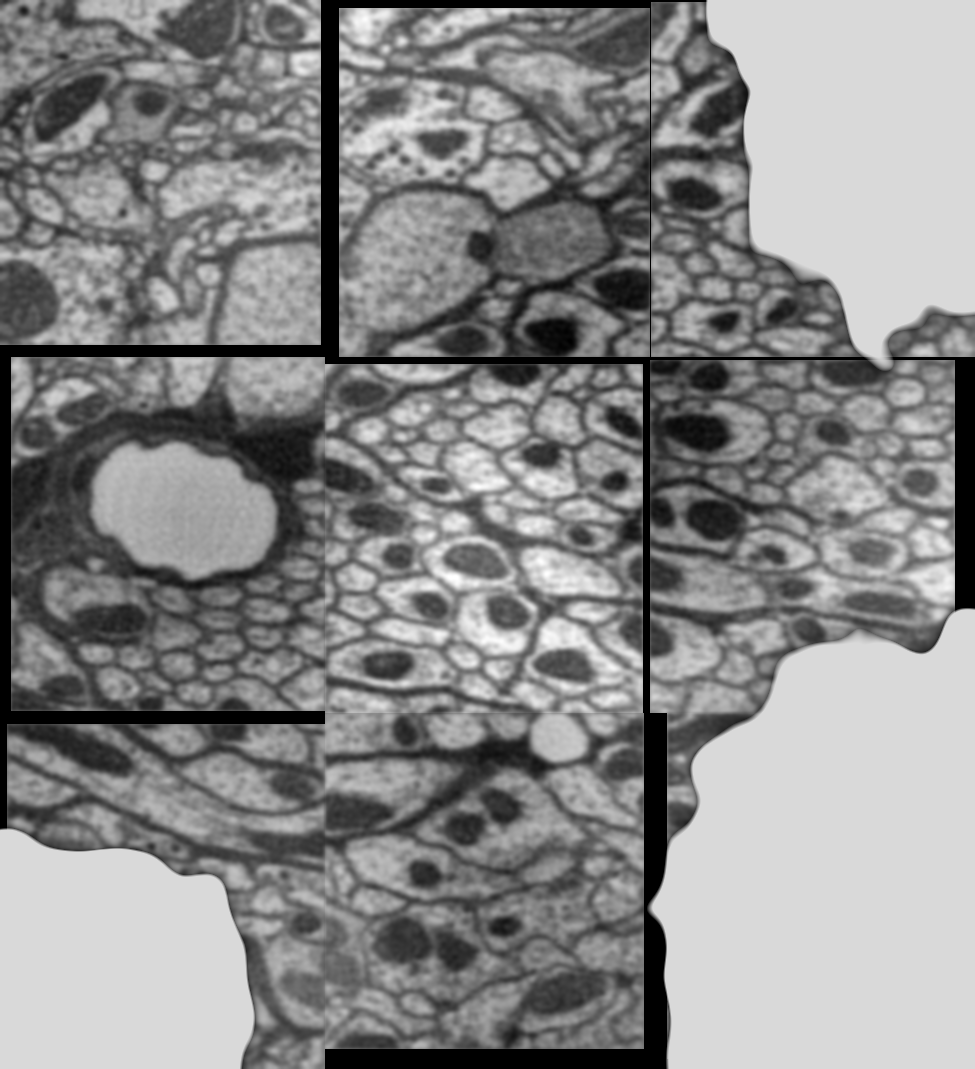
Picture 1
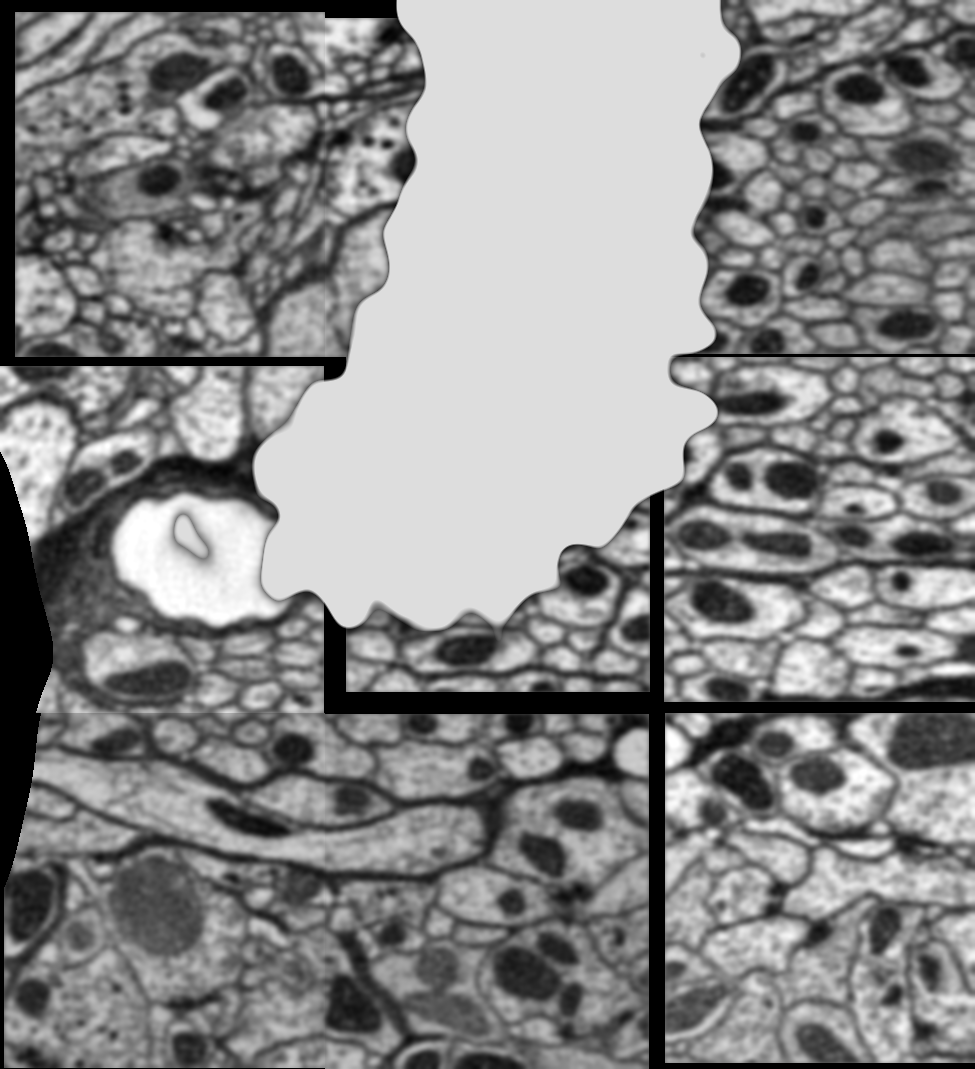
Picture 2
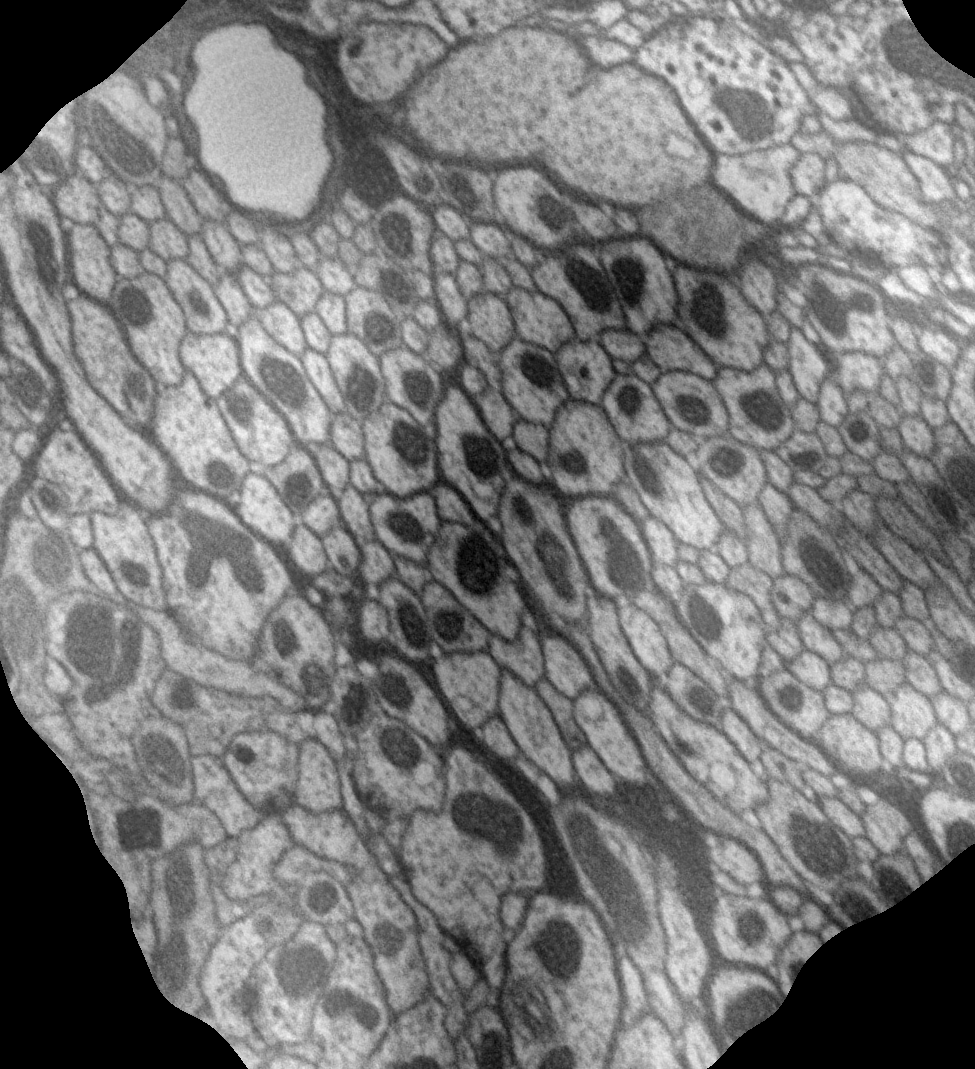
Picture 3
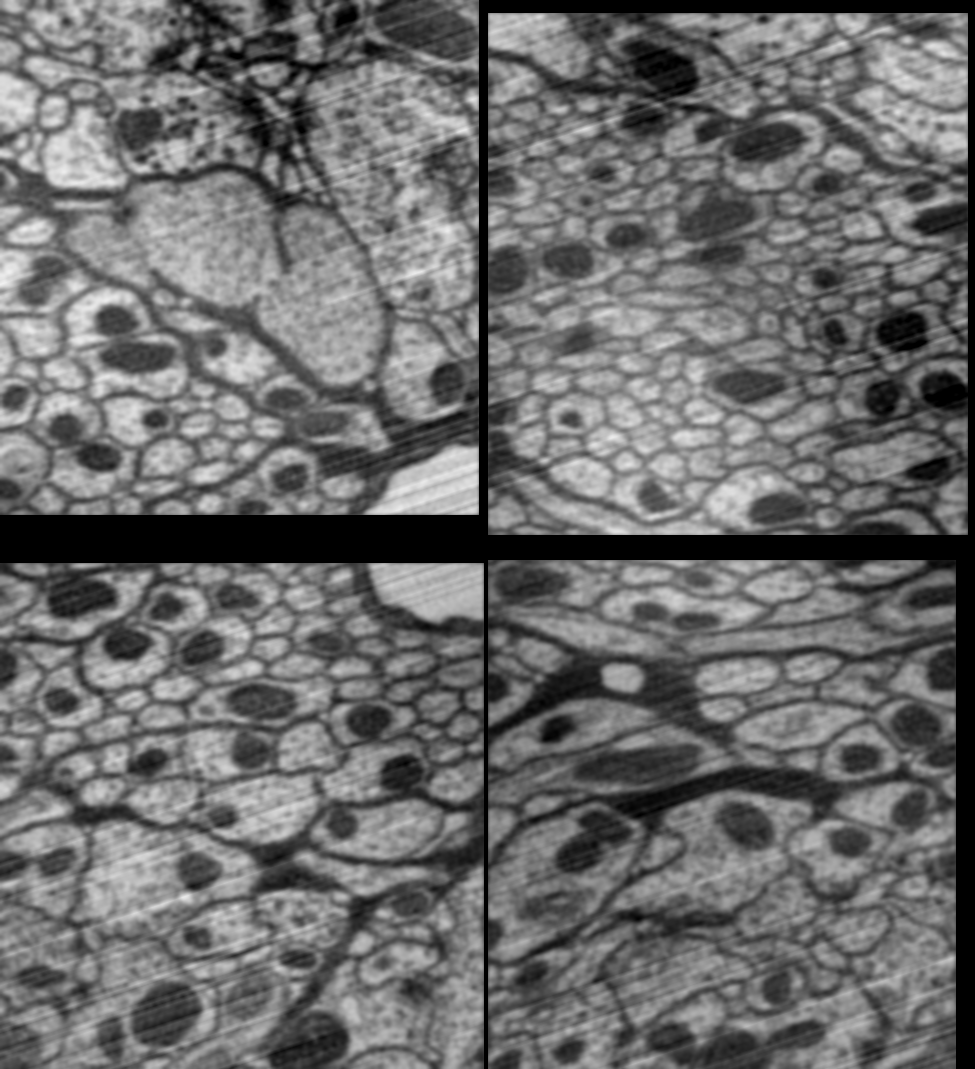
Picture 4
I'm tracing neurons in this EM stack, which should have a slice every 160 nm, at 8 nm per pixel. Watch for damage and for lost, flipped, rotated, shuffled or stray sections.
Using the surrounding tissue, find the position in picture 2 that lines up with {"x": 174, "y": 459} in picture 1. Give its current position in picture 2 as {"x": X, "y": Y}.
{"x": 214, "y": 517}

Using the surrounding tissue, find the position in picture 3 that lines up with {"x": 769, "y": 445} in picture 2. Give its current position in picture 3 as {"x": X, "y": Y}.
{"x": 646, "y": 540}

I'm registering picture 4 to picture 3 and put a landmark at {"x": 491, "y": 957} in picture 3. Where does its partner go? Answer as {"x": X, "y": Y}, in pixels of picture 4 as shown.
{"x": 618, "y": 909}

